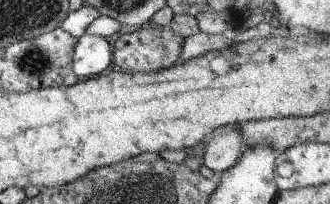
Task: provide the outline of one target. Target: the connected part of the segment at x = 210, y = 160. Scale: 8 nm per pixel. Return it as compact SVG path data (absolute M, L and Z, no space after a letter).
M237 124L222 125L209 136L209 143L202 154L203 164L218 175L232 167L245 148Z

